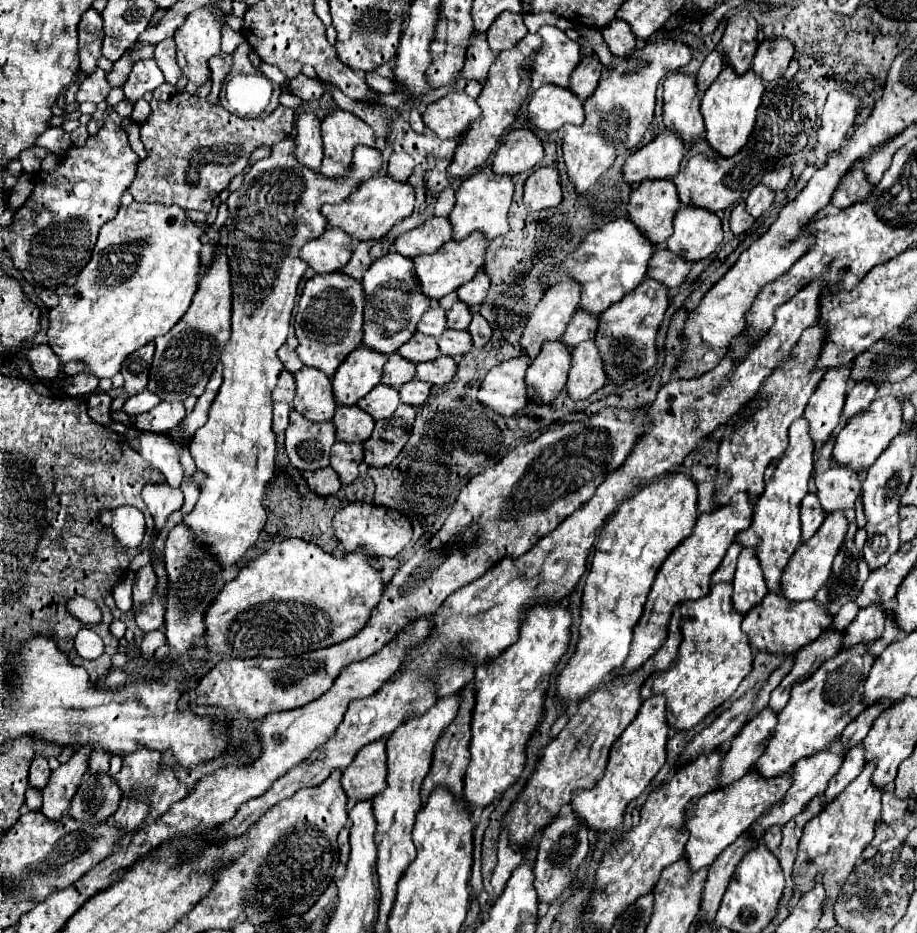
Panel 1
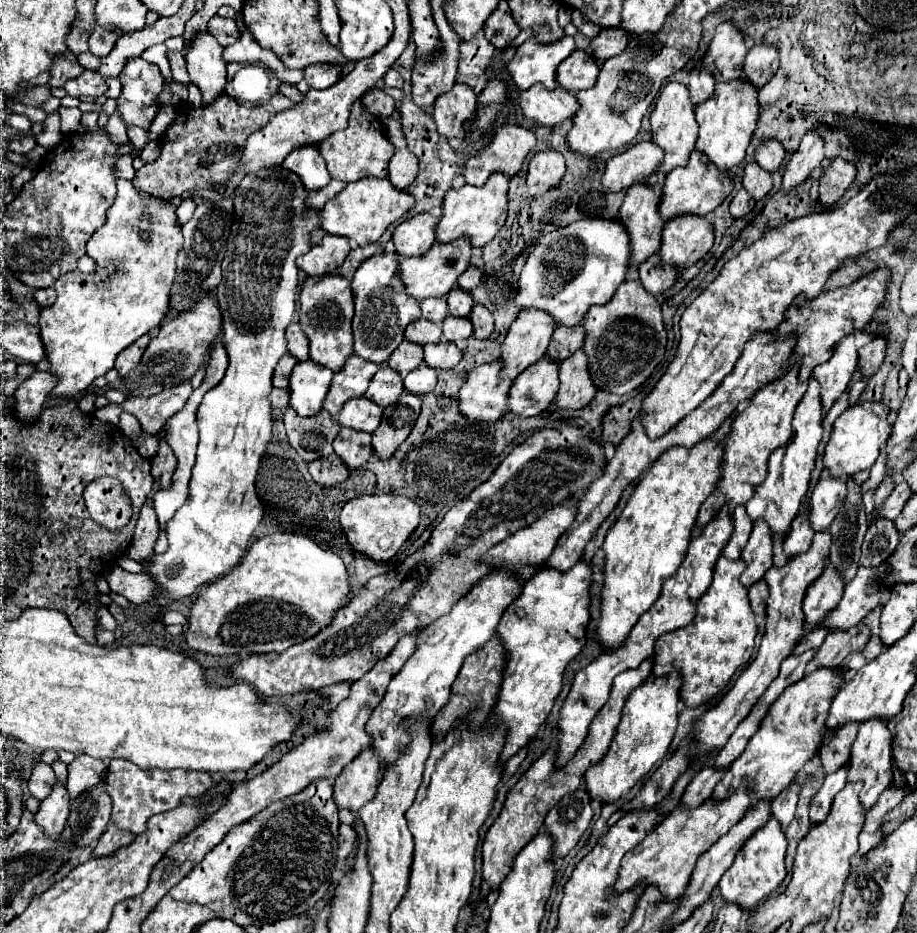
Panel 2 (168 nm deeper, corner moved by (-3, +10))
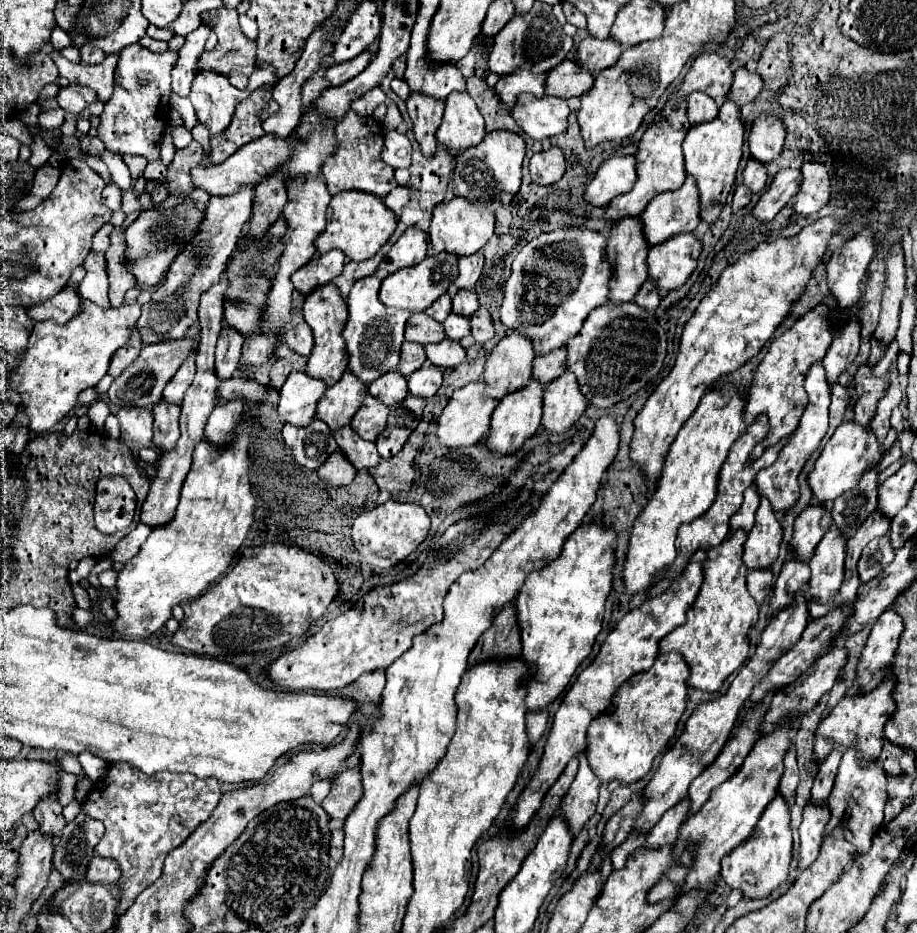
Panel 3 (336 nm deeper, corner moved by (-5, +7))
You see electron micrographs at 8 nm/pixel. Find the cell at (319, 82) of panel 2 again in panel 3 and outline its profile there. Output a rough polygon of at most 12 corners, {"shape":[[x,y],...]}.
{"shape":[[371,51],[331,65],[325,77],[333,87],[357,77],[371,61]]}

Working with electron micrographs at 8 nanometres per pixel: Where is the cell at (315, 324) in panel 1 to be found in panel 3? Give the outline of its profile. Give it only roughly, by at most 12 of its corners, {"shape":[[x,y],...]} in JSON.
{"shape":[[329,285],[307,295],[315,335],[305,373],[335,385],[347,369],[347,305]]}

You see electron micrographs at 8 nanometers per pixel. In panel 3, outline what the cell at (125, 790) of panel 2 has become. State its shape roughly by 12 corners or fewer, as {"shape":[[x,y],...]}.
{"shape":[[109,765],[81,811],[121,869],[117,917],[211,815],[219,781]]}

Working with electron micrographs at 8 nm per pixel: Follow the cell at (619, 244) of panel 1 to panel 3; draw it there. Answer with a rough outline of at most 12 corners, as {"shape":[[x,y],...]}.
{"shape":[[541,233],[515,255],[501,323],[535,357],[607,303],[607,239]]}

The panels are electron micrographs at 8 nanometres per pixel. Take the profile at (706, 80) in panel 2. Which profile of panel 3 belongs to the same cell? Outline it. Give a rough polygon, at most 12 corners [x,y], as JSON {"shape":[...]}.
{"shape":[[705,93],[687,97],[691,125],[713,121],[719,113],[715,99]]}

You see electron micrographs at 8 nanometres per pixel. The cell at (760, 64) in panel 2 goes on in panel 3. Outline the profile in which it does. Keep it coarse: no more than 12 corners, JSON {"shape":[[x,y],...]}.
{"shape":[[739,67],[727,99],[743,107],[759,95],[763,79]]}

